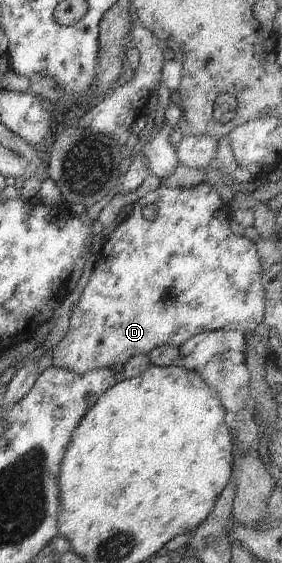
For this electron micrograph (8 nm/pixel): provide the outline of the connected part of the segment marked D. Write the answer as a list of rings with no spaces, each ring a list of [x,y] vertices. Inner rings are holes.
[[[187,182],[172,188],[161,186],[156,191],[150,191],[150,193],[138,198],[132,215],[117,225],[114,231],[108,235],[108,239],[102,247],[100,261],[94,263],[92,274],[84,280],[86,281],[86,289],[84,289],[82,297],[78,299],[78,307],[70,317],[70,329],[68,329],[64,339],[50,348],[53,353],[52,356],[50,355],[53,358],[52,366],[62,367],[82,375],[94,369],[112,367],[114,363],[124,366],[128,359],[139,354],[148,354],[156,347],[174,345],[174,347],[180,348],[188,342],[188,339],[206,331],[234,330],[242,331],[244,334],[254,331],[260,323],[264,322],[266,308],[266,293],[261,281],[262,263],[260,263],[260,257],[256,251],[256,244],[244,236],[232,233],[229,225],[231,211],[229,204],[225,204],[221,200],[216,187],[212,187],[208,182],[200,183],[196,187],[190,186]]]

